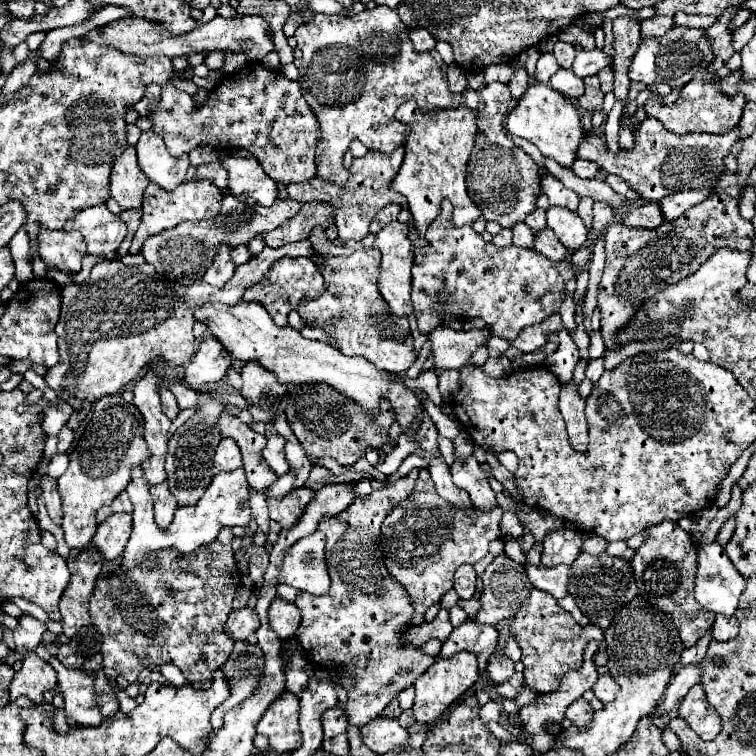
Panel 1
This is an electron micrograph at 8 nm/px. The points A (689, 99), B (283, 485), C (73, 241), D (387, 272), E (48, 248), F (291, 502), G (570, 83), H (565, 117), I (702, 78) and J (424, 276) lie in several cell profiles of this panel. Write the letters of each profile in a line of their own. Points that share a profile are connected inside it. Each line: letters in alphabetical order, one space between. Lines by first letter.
A I
B
C E
D
F
G
H
J

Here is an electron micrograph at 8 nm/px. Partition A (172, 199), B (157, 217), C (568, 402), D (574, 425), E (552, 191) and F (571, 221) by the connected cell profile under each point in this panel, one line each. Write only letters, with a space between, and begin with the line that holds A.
A B
C D
E
F

